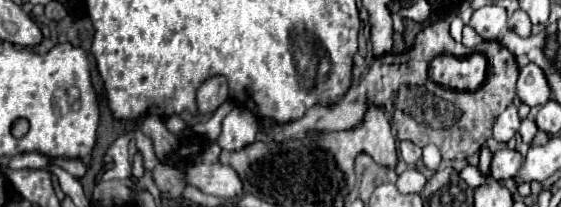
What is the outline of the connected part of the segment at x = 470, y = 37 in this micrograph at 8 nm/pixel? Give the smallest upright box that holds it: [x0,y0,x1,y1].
[462,25,483,49]

